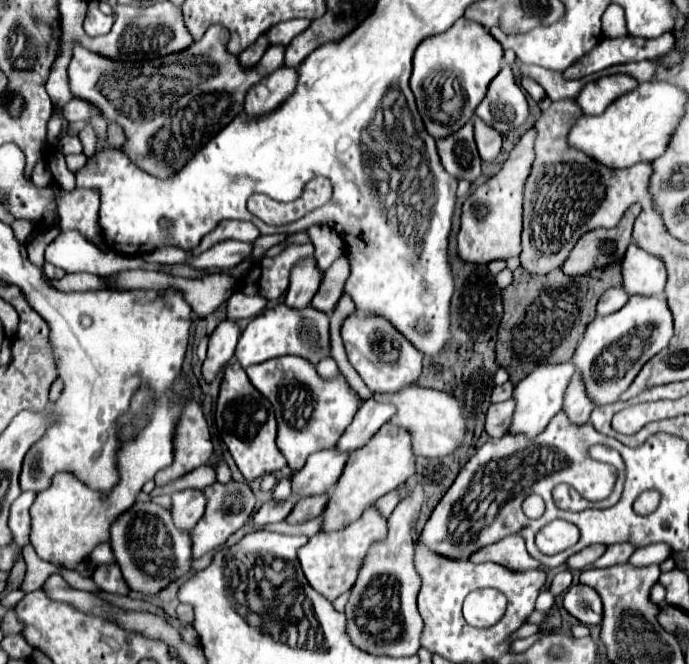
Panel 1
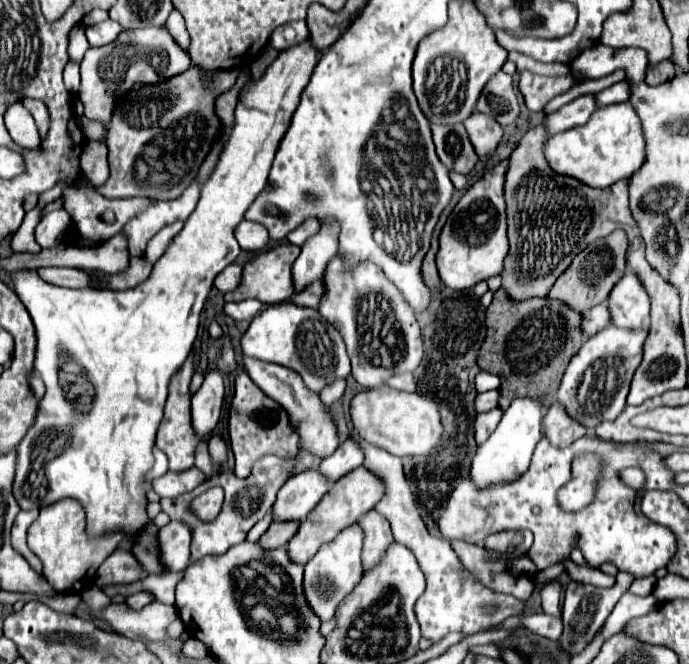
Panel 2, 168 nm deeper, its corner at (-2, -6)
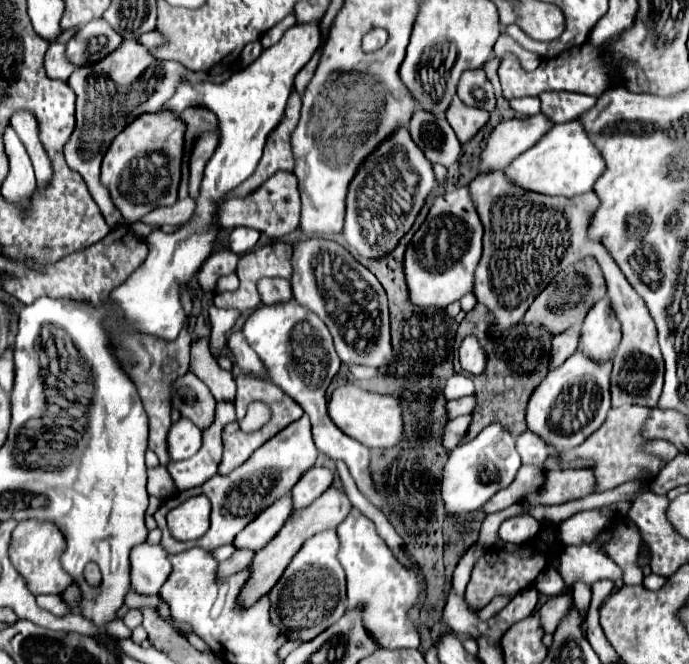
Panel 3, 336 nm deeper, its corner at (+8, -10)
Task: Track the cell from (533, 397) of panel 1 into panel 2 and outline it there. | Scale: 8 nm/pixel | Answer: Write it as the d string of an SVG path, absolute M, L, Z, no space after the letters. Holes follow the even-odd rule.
M515 399L509 409L503 411L501 423L491 433L491 437L477 447L477 453L471 461L469 479L477 489L501 485L501 483L513 483L517 481L531 463L531 455L535 445L541 441L541 419L543 419L543 401L539 399Z

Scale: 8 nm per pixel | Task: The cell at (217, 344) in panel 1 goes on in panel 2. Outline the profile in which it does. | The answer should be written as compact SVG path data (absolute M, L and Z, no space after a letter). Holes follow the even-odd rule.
M217 371L205 375L201 389L191 399L191 425L199 439L205 439L213 433L223 405L223 377Z

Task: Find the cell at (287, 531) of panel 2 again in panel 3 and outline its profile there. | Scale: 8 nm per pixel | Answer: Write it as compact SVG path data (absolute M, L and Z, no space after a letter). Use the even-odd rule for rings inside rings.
M237 549L227 561L219 563L219 575L221 575L221 577L227 577L227 575L233 575L233 573L249 567L249 563L253 561L253 557L255 557L255 551Z

